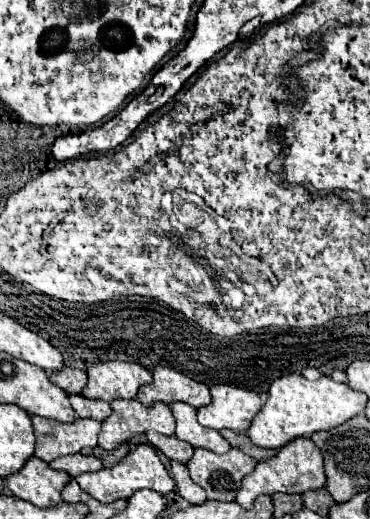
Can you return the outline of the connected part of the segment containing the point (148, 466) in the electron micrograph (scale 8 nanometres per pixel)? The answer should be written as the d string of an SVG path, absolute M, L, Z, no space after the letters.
M148 443L136 445L136 449L132 449L124 459L116 461L114 467L104 467L102 471L82 473L76 477L76 481L88 495L92 495L94 499L98 499L102 503L116 501L116 499L128 499L128 495L132 495L132 491L136 491L136 489L152 489L160 495L168 495L174 489L174 479L170 477L170 473L162 465L160 457L156 455L156 449Z

